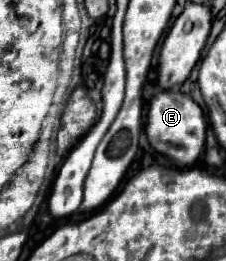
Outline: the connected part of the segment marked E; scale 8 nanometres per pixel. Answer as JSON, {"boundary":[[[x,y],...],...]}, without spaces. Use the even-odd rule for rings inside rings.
{"boundary":[[[161,89],[151,99],[145,133],[147,133],[147,139],[149,139],[151,147],[157,153],[163,153],[169,159],[175,159],[179,165],[187,167],[203,151],[205,131],[207,131],[205,115],[203,115],[201,107],[191,99],[191,95],[187,95],[187,93],[179,91],[179,89]]]}

